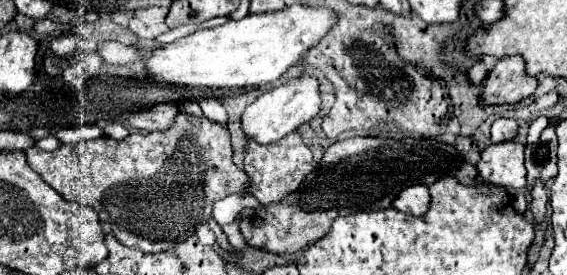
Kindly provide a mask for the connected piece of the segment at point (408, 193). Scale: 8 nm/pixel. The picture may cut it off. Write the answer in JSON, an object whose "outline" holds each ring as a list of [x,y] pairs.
{"outline":[[[424,185],[406,187],[392,201],[392,205],[396,209],[400,209],[404,213],[410,213],[410,215],[424,215],[426,209],[428,209],[428,203],[430,203],[430,195],[428,195],[428,189]]]}

